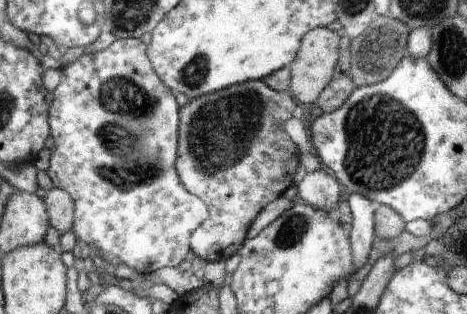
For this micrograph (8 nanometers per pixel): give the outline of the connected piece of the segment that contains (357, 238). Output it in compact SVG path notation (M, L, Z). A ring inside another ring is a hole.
M352 193L347 201L352 215L349 235L352 243L354 264L362 267L371 251L371 244L375 241L374 213L379 205L360 193Z

